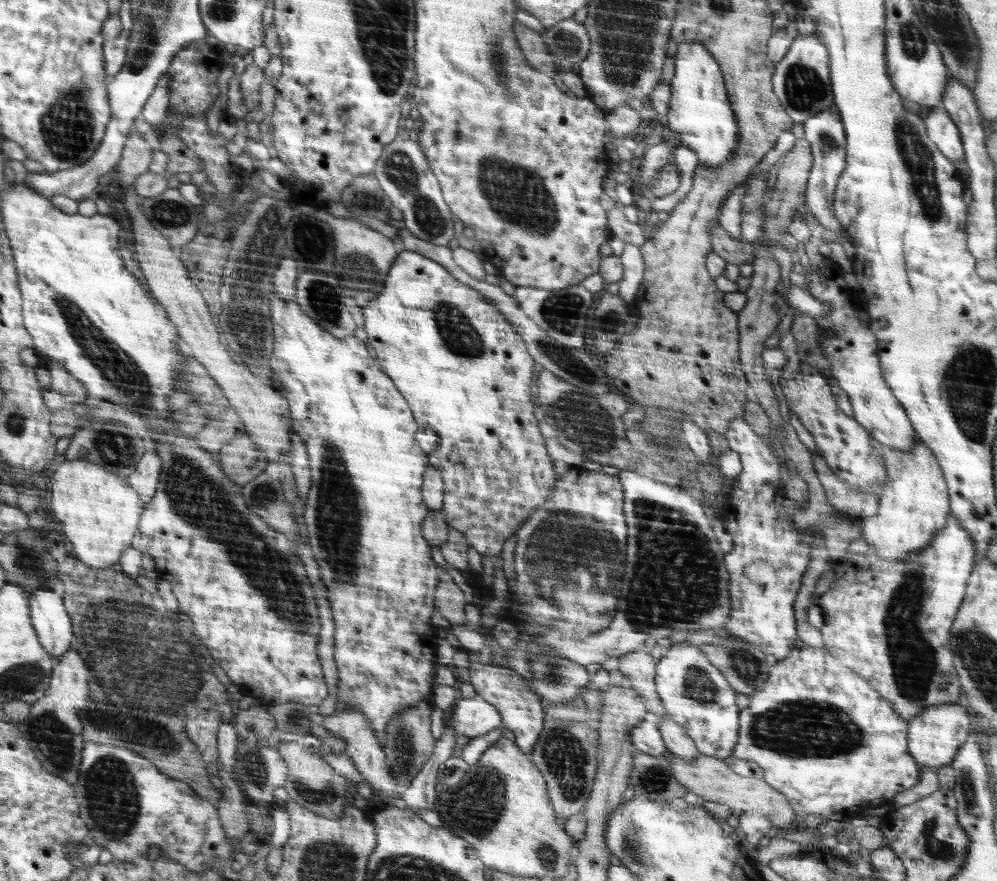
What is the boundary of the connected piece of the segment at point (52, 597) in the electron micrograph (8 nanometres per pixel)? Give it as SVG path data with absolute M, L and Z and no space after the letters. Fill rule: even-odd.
M38 588L36 593L30 596L31 608L31 623L38 634L39 642L46 648L48 655L52 656L52 660L57 663L57 660L63 657L68 652L70 640L72 640L72 624L71 616L66 612L66 602L64 599L57 596L50 588Z

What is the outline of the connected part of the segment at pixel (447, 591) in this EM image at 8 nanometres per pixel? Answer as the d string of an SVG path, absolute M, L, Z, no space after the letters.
M443 570L440 575L440 585L436 590L436 599L440 604L436 605L436 611L448 620L452 625L464 625L467 623L465 614L464 594L452 582L452 578Z

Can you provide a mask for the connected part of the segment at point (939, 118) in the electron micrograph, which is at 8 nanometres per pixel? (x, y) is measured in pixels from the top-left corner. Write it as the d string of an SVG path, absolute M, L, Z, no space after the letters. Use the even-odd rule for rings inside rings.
M935 106L925 120L926 133L932 143L951 162L964 161L964 148L958 126L942 106Z

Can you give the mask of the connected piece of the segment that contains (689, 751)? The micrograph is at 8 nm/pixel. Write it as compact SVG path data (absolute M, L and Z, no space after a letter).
M667 715L657 716L657 718L658 731L660 731L668 753L688 762L692 762L698 755L702 755L680 724L671 720Z

